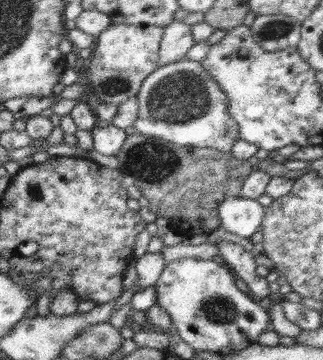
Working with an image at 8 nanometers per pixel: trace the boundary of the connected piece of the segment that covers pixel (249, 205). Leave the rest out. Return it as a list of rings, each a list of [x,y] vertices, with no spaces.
[[[239,196],[223,200],[218,207],[221,228],[239,237],[250,238],[260,229],[265,206],[257,200]]]

